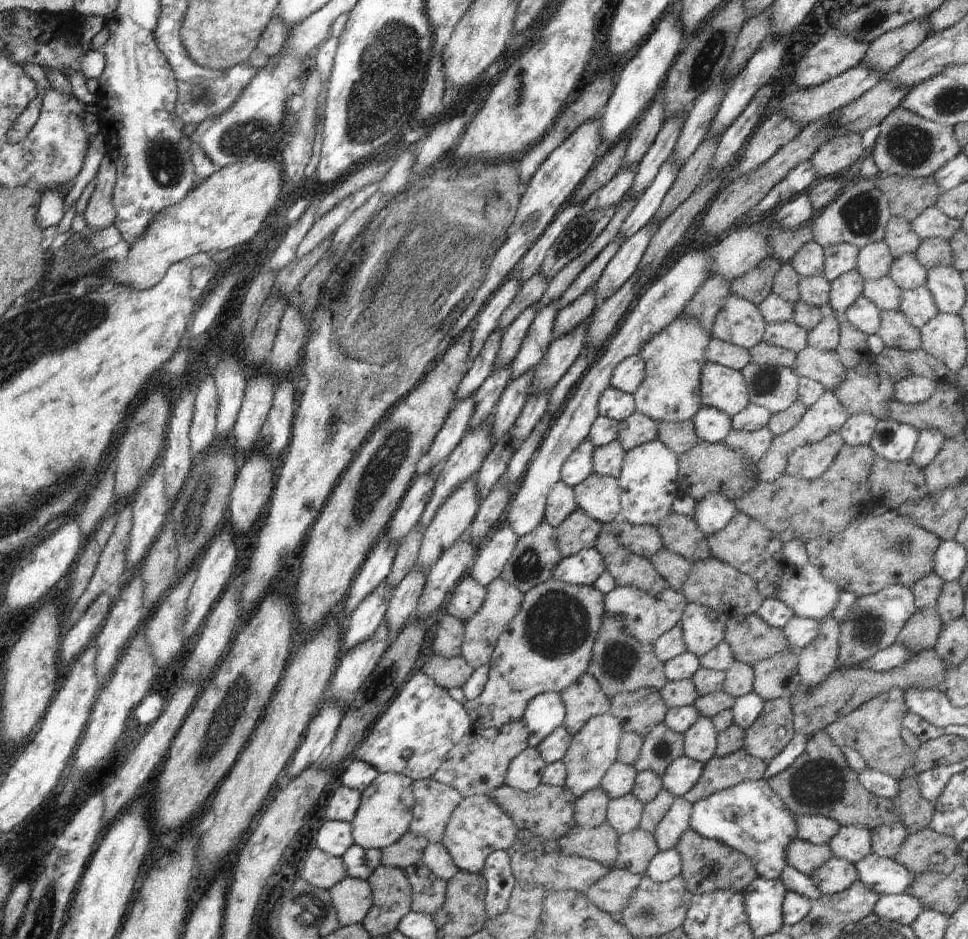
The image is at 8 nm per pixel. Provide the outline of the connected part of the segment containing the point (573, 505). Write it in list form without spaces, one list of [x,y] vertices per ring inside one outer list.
[[[558,481],[548,493],[544,518],[553,527],[562,524],[567,516],[570,516],[578,508],[574,491],[571,486]]]

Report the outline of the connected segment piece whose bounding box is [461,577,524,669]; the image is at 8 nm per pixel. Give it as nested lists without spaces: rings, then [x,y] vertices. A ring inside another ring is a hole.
[[[496,578],[486,587],[484,604],[469,621],[465,621],[464,640],[461,646],[461,656],[473,669],[489,664],[498,637],[504,632],[506,625],[520,612],[523,600],[524,593],[514,588],[513,584],[508,584],[503,578]]]

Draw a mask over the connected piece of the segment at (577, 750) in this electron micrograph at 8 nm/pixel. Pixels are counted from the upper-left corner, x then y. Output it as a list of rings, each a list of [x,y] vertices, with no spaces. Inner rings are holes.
[[[610,713],[592,716],[572,737],[572,742],[562,757],[565,766],[565,787],[580,797],[589,790],[601,786],[601,778],[618,758],[618,746],[623,734],[621,722]]]

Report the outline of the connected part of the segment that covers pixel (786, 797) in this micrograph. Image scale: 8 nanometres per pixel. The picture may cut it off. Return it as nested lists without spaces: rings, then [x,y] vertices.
[[[825,731],[815,732],[808,737],[804,752],[782,772],[768,780],[770,788],[782,799],[782,802],[798,816],[824,816],[838,822],[840,826],[862,825],[874,829],[882,824],[892,824],[898,819],[897,809],[892,799],[880,798],[868,792],[858,780],[858,773],[850,768],[841,747],[836,746]]]

